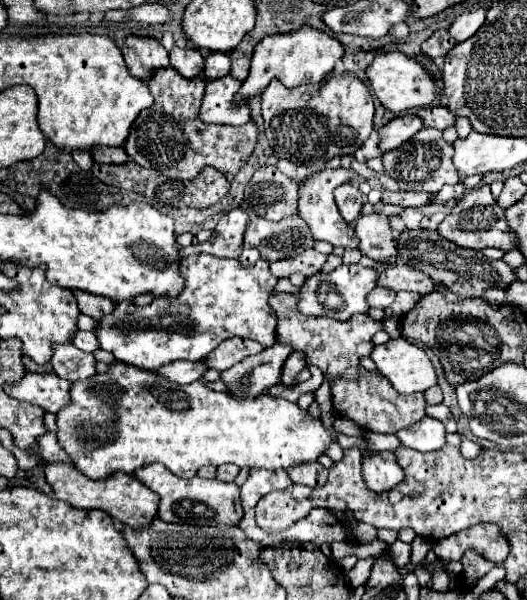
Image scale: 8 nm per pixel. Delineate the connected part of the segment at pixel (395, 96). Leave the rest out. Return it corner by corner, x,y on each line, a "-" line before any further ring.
387,52
387,54
375,56
375,60
371,62
371,66
365,72
367,72
371,88
373,88
375,96
379,98
379,102
395,114
403,114
413,108
427,108
437,98
437,94
435,94
437,82
431,78
431,74
427,70
423,70
413,58
409,58
401,52

